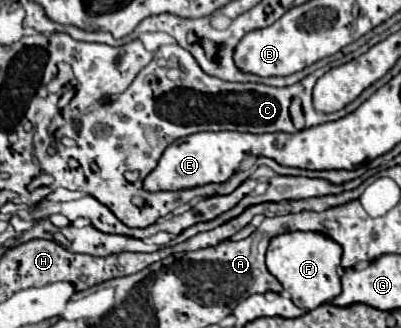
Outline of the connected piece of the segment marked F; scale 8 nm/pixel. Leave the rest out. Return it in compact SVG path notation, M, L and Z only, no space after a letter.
M283 233L271 239L267 249L267 269L273 277L279 279L285 291L291 293L291 299L301 309L315 309L319 305L331 303L339 291L341 281L337 275L337 267L341 261L341 247L325 237L323 233Z

